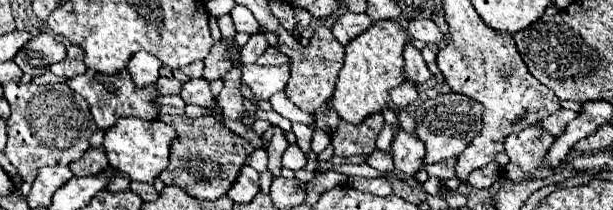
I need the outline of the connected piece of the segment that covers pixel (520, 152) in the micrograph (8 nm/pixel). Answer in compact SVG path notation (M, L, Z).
M531 125L521 133L509 135L505 139L505 153L509 155L511 163L521 167L525 173L529 173L543 163L553 143L555 137L549 135L549 131L545 131L539 125Z

